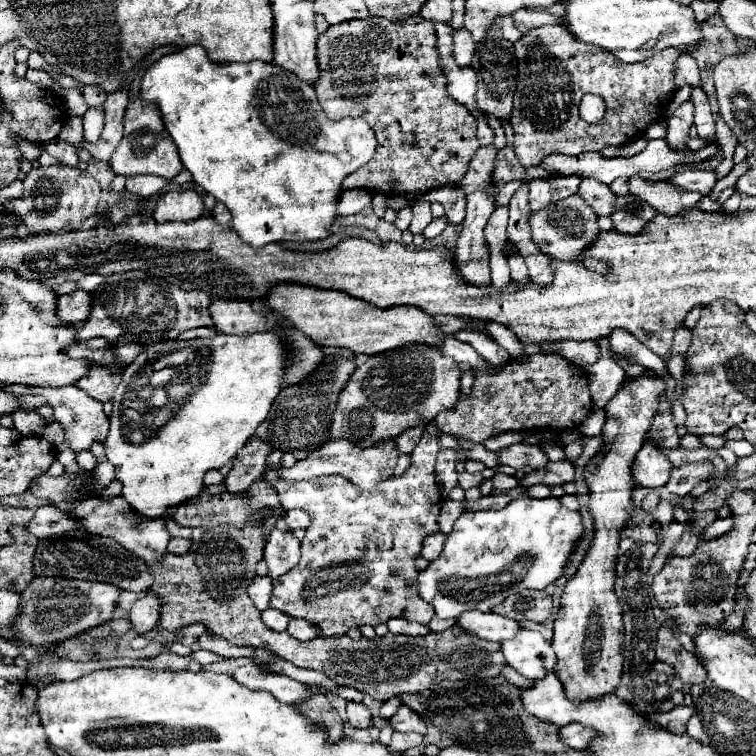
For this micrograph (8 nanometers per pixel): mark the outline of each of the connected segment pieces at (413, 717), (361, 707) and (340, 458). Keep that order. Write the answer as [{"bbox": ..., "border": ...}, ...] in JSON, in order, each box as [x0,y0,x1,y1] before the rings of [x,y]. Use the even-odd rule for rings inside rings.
[{"bbox":[390,705,426,735],"border":[[[402,705],[402,707],[398,709],[398,713],[390,719],[390,725],[392,725],[394,731],[400,731],[400,733],[414,731],[414,733],[426,735],[426,723],[422,723],[420,715],[418,715],[414,709],[406,707],[406,705]]]},{"bbox":[346,701,372,729],"border":[[[350,701],[348,707],[346,707],[346,713],[348,713],[348,721],[350,721],[352,727],[368,729],[372,725],[372,713],[370,713],[370,709],[364,703]]]},{"bbox":[262,439,398,491],"border":[[[334,439],[334,441],[324,443],[318,451],[310,453],[304,461],[298,461],[294,467],[266,470],[262,479],[275,483],[276,479],[302,481],[302,479],[314,479],[320,475],[342,475],[342,477],[350,479],[354,485],[362,487],[364,491],[370,491],[382,479],[392,477],[392,473],[396,469],[396,459],[398,459],[398,449],[396,449],[394,441],[386,441],[386,443],[378,443],[374,447],[368,447],[368,449],[360,449],[360,447],[354,447],[352,443],[346,443],[346,439]]]}]

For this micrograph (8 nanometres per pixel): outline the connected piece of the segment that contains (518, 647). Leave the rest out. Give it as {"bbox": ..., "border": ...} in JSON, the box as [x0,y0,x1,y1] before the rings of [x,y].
{"bbox":[502,629,556,679],"border":[[[520,629],[510,641],[502,641],[502,653],[510,667],[528,679],[542,679],[546,673],[556,671],[556,655],[538,631]]]}

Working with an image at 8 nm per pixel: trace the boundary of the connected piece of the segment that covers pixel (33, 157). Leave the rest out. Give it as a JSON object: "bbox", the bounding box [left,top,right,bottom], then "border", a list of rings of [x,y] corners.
{"bbox":[20,141,44,163],"border":[[[24,141],[24,143],[20,145],[20,149],[22,149],[24,157],[26,157],[30,163],[38,161],[40,155],[44,153],[44,145],[36,145],[36,143],[30,143],[30,141]]]}

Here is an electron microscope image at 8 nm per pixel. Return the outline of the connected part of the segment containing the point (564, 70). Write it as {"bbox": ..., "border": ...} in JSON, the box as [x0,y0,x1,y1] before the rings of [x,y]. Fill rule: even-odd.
{"bbox":[510,27,682,167],"border":[[[540,27],[532,29],[526,35],[522,35],[520,41],[514,43],[516,57],[518,57],[518,87],[514,95],[514,111],[510,125],[514,129],[514,151],[518,161],[524,167],[540,165],[544,157],[552,153],[562,155],[580,155],[588,151],[600,151],[610,145],[624,145],[636,135],[642,135],[648,125],[664,121],[670,101],[674,99],[676,85],[674,85],[674,61],[682,51],[678,49],[664,49],[658,55],[652,55],[646,61],[640,63],[622,63],[620,59],[614,59],[614,55],[606,53],[599,46],[578,43],[566,27]],[[586,93],[600,95],[606,103],[606,115],[600,123],[586,123],[578,115],[580,99]]]}

